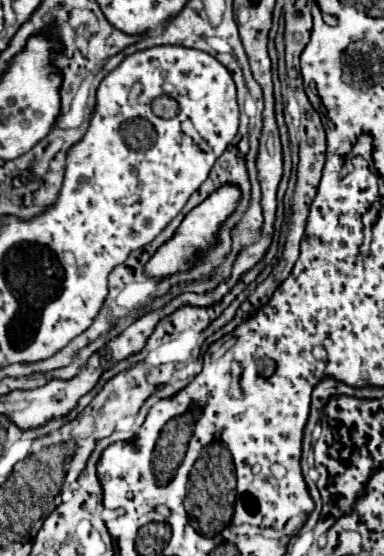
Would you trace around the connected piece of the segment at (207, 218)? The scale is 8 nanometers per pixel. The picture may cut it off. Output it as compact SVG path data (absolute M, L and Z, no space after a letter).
M226 184L226 186L222 186L220 190L216 190L210 198L206 198L200 206L196 206L196 208L184 218L184 222L180 224L180 228L178 228L178 232L174 234L174 238L168 240L164 246L160 246L158 252L150 258L150 262L146 264L146 274L148 274L150 278L154 278L154 280L162 280L162 278L166 278L166 276L170 276L170 274L174 274L174 272L180 272L180 270L190 268L188 260L194 258L194 254L196 254L198 250L208 250L208 248L214 244L214 236L216 236L216 232L218 232L222 220L224 220L228 214L234 212L238 200L240 200L240 190L238 190L236 186Z

